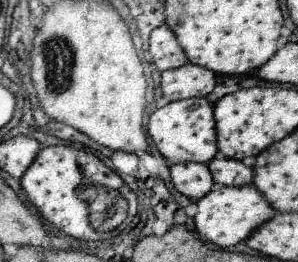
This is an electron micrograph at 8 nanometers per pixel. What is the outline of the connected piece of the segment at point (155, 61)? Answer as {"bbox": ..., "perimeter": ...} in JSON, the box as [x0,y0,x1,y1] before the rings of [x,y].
{"bbox":[148,24,187,73],"perimeter":[[[166,24],[152,31],[148,47],[150,47],[148,51],[152,57],[152,65],[156,65],[160,73],[179,68],[187,62],[186,54],[179,46],[177,37]]]}

